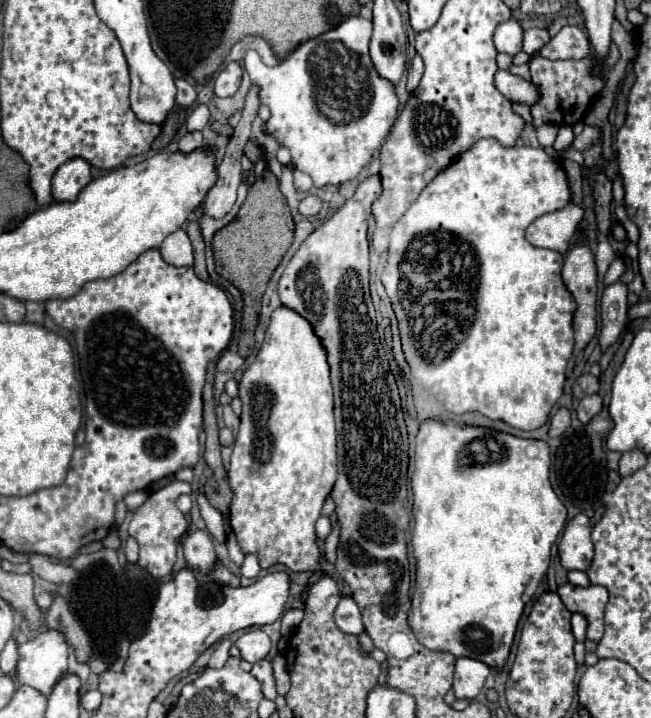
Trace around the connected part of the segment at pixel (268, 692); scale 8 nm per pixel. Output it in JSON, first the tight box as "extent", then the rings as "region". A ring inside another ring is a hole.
{"extent":[251,659,277,699],"region":[[[261,659],[253,665],[251,669],[251,675],[261,683],[263,687],[263,695],[267,699],[275,699],[277,697],[277,691],[275,691],[275,679],[273,679],[273,669],[271,669],[271,663],[267,659]]]}

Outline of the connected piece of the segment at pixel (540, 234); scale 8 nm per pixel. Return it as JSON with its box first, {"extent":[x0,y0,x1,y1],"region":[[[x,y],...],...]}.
{"extent":[525,203,583,253],"region":[[[569,203],[567,207],[559,211],[545,213],[539,219],[535,219],[527,227],[525,237],[535,247],[545,247],[557,253],[567,253],[581,219],[583,219],[583,209],[575,203]]]}

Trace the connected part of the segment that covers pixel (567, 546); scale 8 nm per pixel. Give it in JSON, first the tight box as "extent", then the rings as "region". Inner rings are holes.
{"extent":[559,515,593,571],"region":[[[575,515],[563,531],[559,541],[561,565],[567,571],[587,571],[593,561],[593,543],[591,543],[591,525],[587,515]]]}

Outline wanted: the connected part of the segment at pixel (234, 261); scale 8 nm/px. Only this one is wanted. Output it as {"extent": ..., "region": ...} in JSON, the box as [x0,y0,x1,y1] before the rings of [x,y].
{"extent":[213,169,295,353],"region":[[[265,169],[265,175],[261,175],[249,187],[249,195],[243,201],[237,217],[221,231],[217,231],[213,237],[213,251],[215,251],[215,263],[219,275],[223,275],[235,287],[239,287],[245,299],[245,309],[243,309],[245,333],[239,337],[241,353],[253,349],[253,331],[259,321],[259,307],[261,307],[261,297],[265,293],[265,285],[273,275],[275,267],[281,263],[285,251],[289,249],[293,241],[293,231],[295,231],[295,223],[289,213],[287,201],[279,191],[279,181],[269,169]]]}

